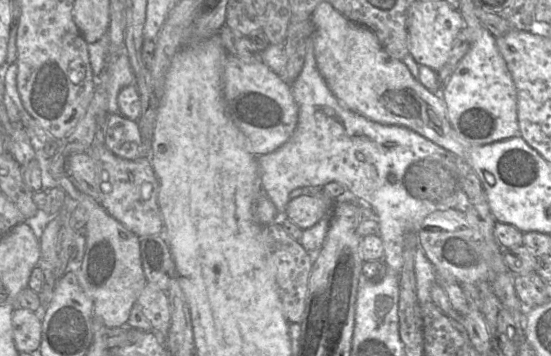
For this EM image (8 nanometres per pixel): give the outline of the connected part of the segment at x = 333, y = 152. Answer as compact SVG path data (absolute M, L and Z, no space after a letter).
M311 40L307 41L302 71L291 87L298 106L297 126L285 144L271 153L257 156L263 192L275 204L280 219L287 218L286 207L293 190L323 188L330 182L341 183L377 218L378 234L384 245L382 261L388 270L400 272L405 261L404 251L408 244L416 244L417 234L426 217L436 211L453 209L457 204L459 178L456 156L408 128L381 125L347 109L333 95L318 71Z

